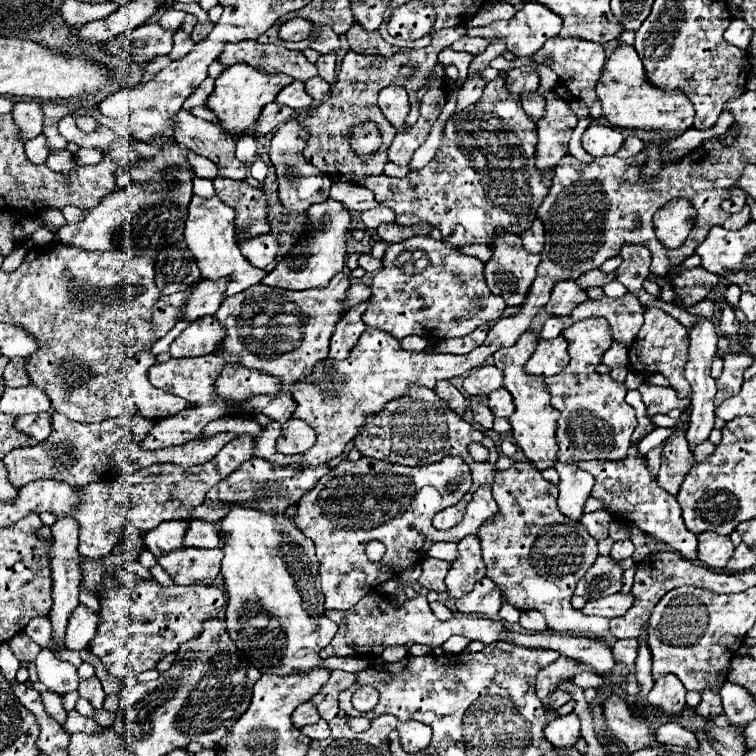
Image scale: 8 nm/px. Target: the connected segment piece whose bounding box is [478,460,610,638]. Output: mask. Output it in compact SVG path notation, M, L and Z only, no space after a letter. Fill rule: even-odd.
M514 462L508 470L496 470L494 472L494 484L492 484L492 496L500 508L496 520L488 522L484 528L480 528L478 538L482 546L482 558L486 564L486 576L502 590L502 596L508 604L512 604L518 610L538 610L544 614L548 628L556 632L574 632L582 636L604 636L608 638L608 620L598 616L586 616L572 608L570 598L574 596L576 582L586 574L586 570L596 562L598 558L598 544L588 534L584 524L568 520L568 516L560 514L556 506L558 488L542 478L536 468L532 468L532 462Z

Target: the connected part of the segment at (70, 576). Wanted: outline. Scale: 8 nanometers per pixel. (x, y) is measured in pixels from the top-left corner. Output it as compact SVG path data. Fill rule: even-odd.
M58 518L52 526L54 532L54 542L48 550L48 556L52 560L52 600L54 606L50 610L50 622L52 622L52 636L58 644L62 644L64 640L64 632L66 632L66 624L68 624L68 616L70 612L76 608L78 604L78 592L80 592L80 582L82 582L82 564L80 564L80 554L78 554L78 524L72 518Z

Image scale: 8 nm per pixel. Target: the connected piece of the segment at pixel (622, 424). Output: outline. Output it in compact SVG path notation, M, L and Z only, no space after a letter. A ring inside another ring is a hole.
M580 320L562 332L568 342L570 364L564 372L546 380L548 392L552 396L552 406L560 412L556 442L560 446L560 462L578 462L578 460L620 460L626 456L630 446L630 436L636 422L634 408L624 400L628 388L610 378L610 374L598 374L596 366L602 362L604 352L612 344L612 332L604 320Z

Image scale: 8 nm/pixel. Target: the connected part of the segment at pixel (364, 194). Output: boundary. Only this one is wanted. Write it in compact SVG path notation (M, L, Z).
M332 182L328 198L342 202L348 210L360 210L360 212L378 206L372 190L356 186L356 184L344 184L344 182Z

